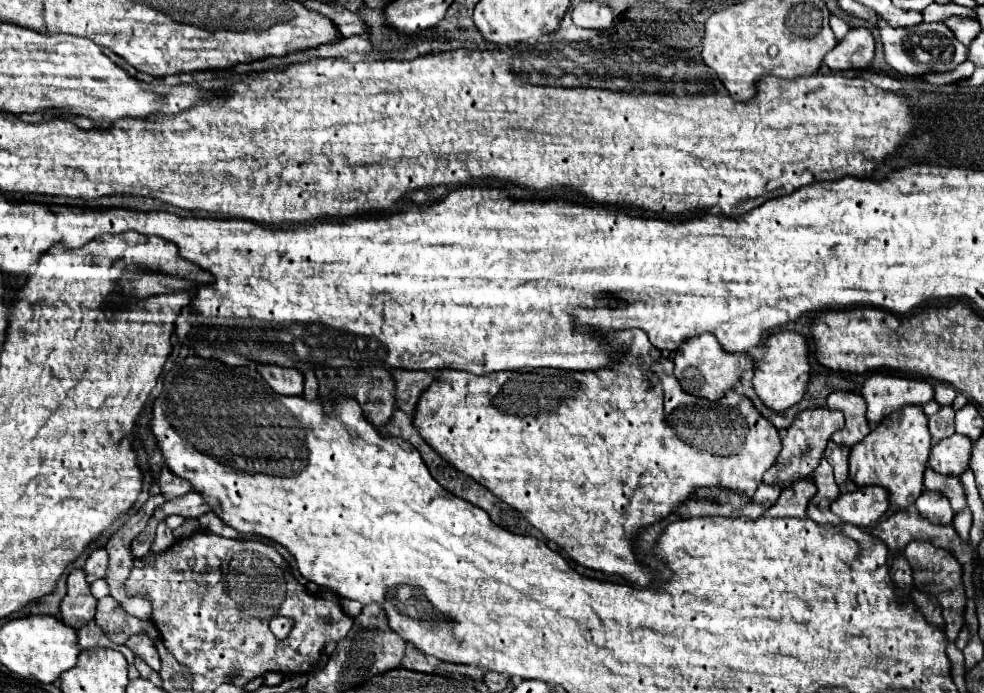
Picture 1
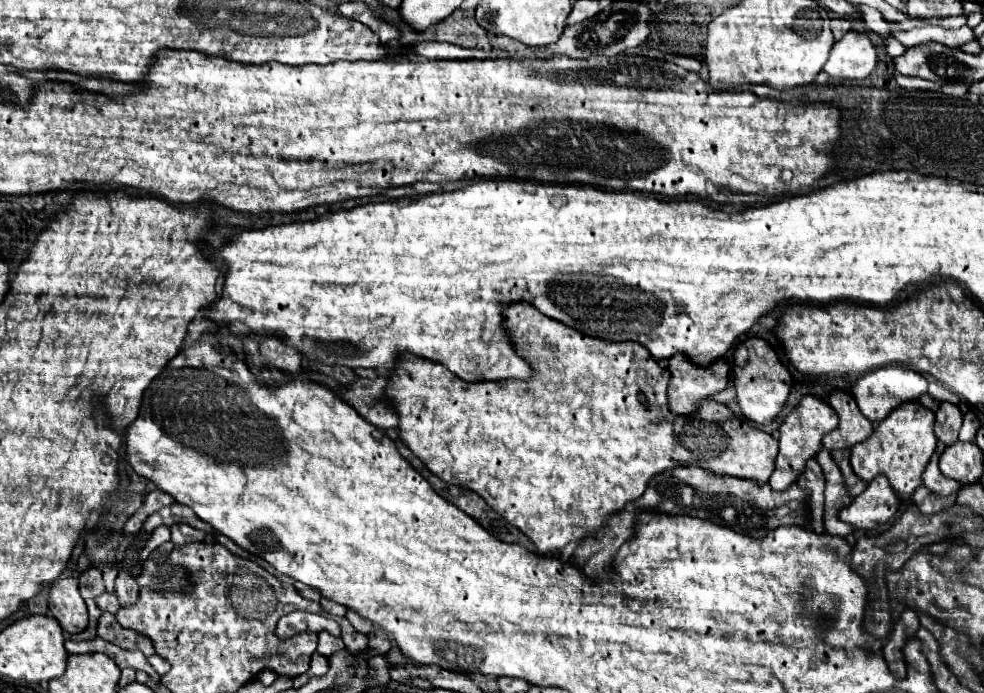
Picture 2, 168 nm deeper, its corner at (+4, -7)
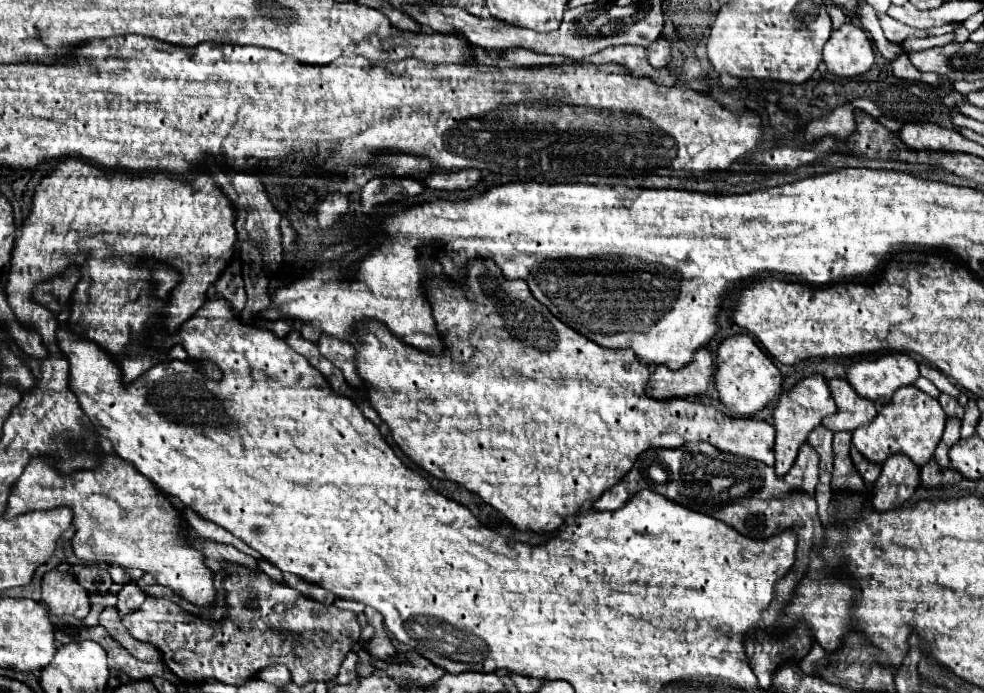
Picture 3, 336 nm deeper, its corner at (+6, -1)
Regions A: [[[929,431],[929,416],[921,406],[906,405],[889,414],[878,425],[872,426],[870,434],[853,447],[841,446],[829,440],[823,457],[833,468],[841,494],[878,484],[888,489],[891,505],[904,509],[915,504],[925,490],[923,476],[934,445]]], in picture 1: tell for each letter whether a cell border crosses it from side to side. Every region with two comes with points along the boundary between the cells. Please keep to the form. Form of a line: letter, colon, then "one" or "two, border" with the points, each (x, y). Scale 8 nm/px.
A: two, border (851, 447), (848, 454), (848, 475), (859, 486)

